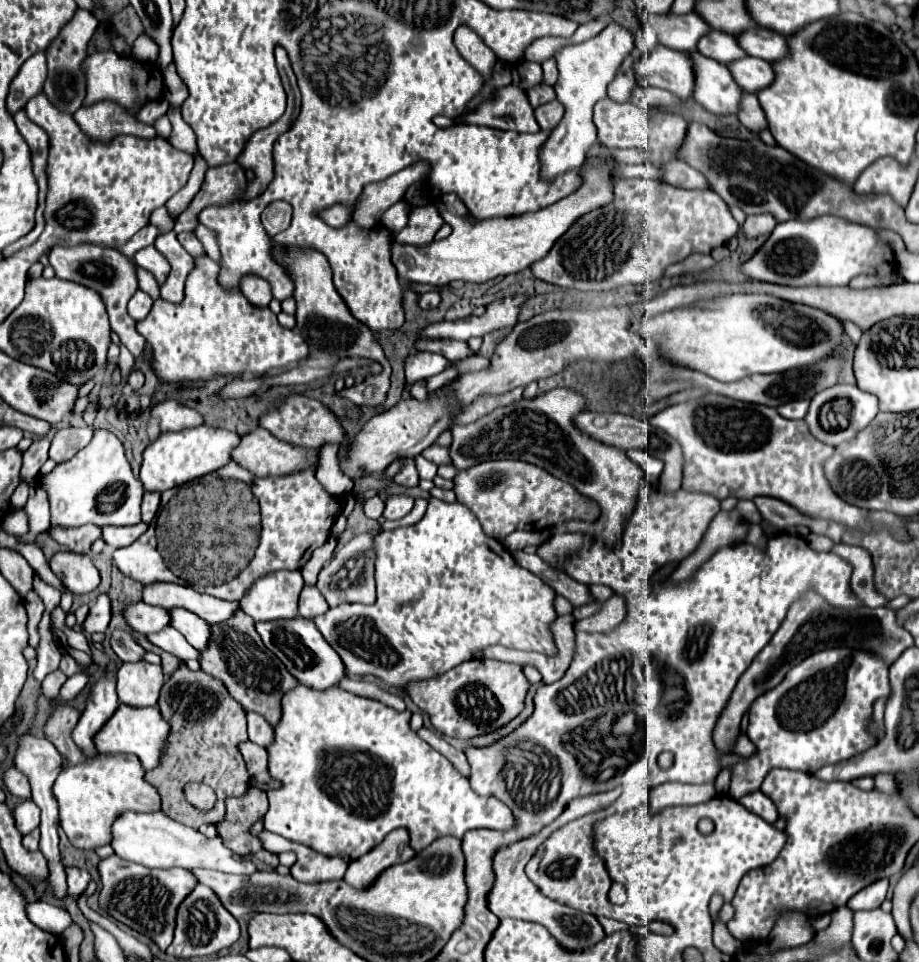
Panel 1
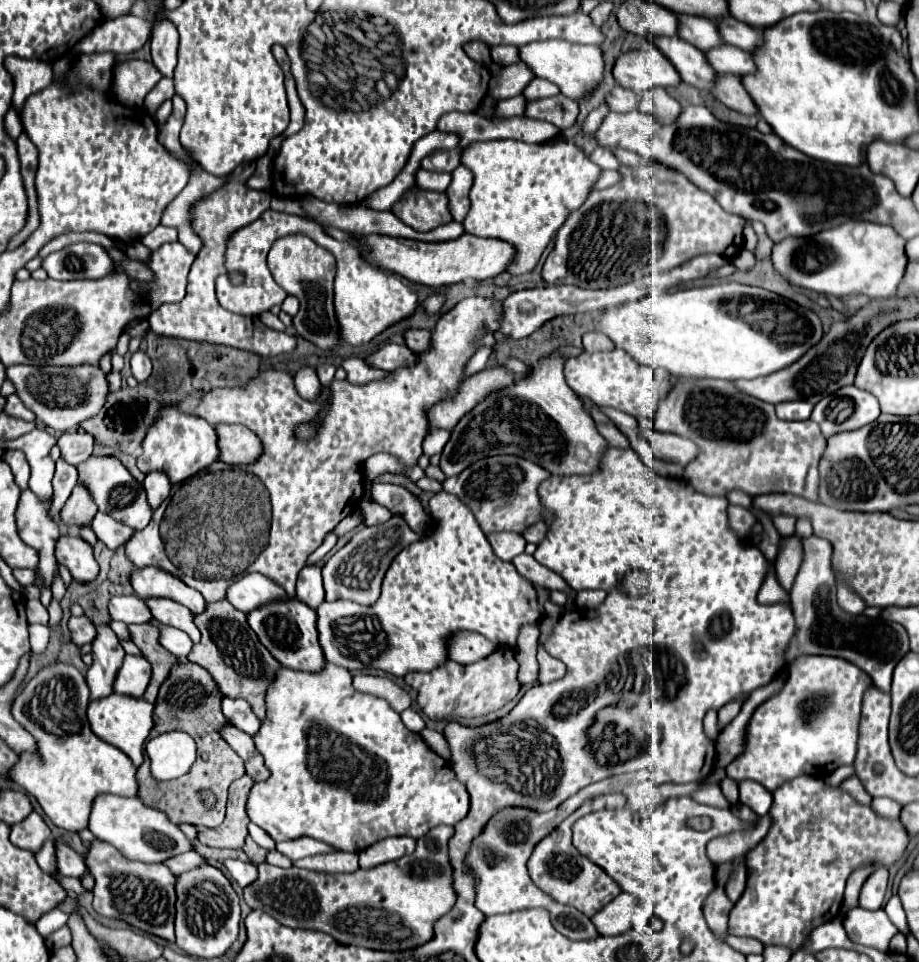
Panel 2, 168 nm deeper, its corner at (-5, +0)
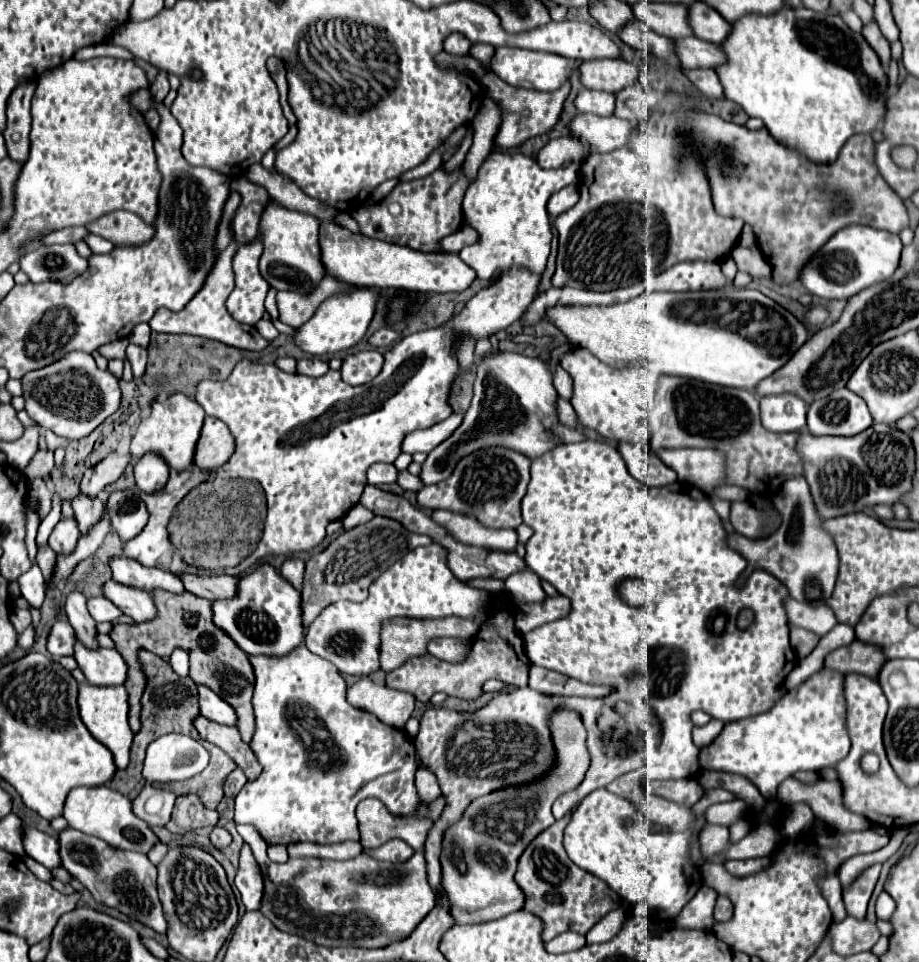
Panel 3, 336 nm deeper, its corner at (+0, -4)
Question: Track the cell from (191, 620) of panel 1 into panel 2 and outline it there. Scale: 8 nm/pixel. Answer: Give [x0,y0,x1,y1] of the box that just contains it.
[143,598,201,642]

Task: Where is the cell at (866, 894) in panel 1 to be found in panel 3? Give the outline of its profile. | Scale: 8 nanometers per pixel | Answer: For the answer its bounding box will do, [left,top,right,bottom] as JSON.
[842,864,882,918]

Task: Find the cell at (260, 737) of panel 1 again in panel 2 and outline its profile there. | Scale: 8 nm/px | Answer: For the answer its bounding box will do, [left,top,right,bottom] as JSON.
[221,698,261,734]

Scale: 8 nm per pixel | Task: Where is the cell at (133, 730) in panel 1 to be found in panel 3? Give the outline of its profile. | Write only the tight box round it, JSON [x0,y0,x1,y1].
[78,684,134,768]

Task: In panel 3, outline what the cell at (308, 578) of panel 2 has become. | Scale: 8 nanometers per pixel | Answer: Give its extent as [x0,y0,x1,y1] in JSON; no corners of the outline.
[280,560,306,590]

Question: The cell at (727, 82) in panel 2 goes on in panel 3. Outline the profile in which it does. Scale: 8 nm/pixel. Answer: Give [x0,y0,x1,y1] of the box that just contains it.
[686,70,724,98]

